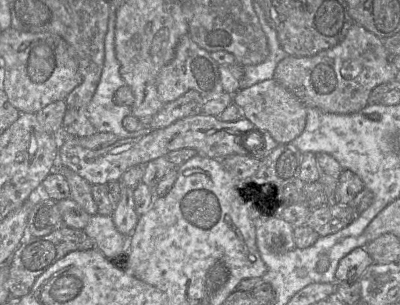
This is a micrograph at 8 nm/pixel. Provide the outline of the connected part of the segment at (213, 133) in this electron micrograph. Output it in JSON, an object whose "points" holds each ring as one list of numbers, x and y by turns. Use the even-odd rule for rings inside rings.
{"points":[[201,113,179,119,167,127,151,130,139,137,118,139,115,143,100,149,87,149,63,140,59,144,58,162,83,177,91,185,106,184,111,181,119,181,132,166,147,164,156,158,167,156,170,152,183,148,194,149,197,155,220,161,234,154,250,155,260,160,278,145,268,132,258,129,246,118,224,122,216,116],[249,131,261,134,261,141,264,143,262,151,251,150,249,152,243,145,245,134]]}

